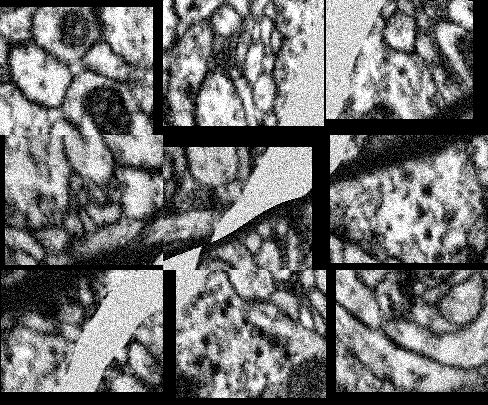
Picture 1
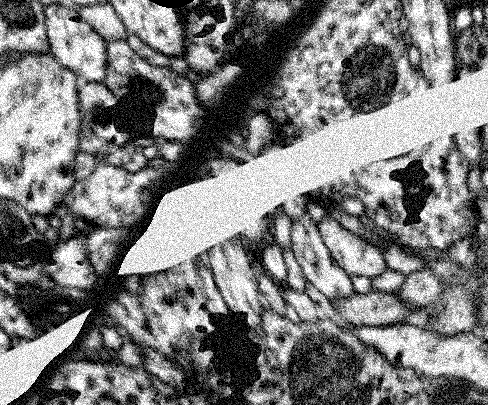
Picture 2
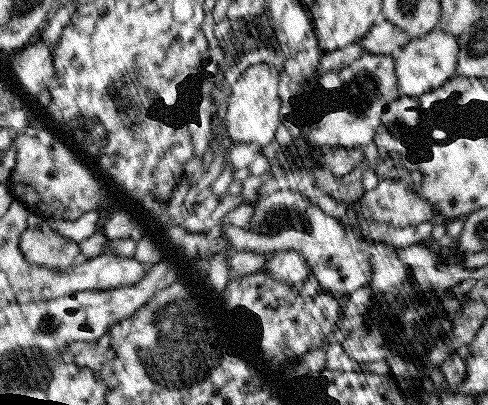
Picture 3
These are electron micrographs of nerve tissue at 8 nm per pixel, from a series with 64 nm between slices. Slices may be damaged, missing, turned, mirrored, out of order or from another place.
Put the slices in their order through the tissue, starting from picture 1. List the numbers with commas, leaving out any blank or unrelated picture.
1, 3, 2

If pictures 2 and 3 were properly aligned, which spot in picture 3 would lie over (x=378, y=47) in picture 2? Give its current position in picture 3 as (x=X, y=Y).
(x=73, y=111)

